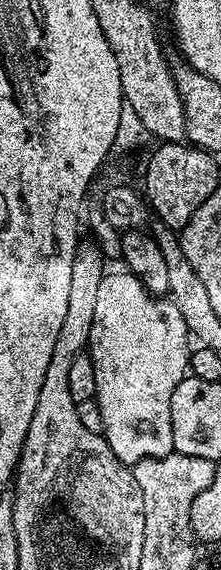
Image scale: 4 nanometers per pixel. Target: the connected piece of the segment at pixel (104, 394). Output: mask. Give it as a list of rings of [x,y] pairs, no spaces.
[[[122,272],[123,274],[104,273],[101,285],[97,291],[97,305],[93,315],[93,328],[89,332],[89,357],[95,375],[97,376],[97,392],[93,401],[101,408],[101,420],[103,421],[103,439],[109,444],[109,448],[113,448],[113,452],[117,456],[117,460],[121,460],[125,465],[134,467],[135,463],[145,460],[146,458],[164,458],[166,454],[174,451],[173,444],[173,424],[171,423],[171,397],[177,388],[177,384],[181,384],[183,378],[188,377],[189,363],[191,361],[191,351],[193,349],[193,339],[187,333],[187,325],[181,317],[181,312],[177,312],[177,308],[167,296],[152,296],[141,284],[141,280],[137,280],[137,276],[130,272]]]

